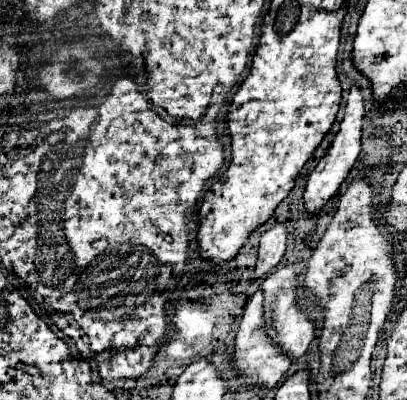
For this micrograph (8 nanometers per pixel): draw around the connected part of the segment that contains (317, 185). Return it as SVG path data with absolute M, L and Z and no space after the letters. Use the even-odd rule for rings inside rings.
M354 86L348 94L348 104L346 104L346 114L344 120L340 122L340 132L336 134L332 146L328 148L326 156L318 162L314 172L308 176L306 190L304 190L304 208L308 214L318 214L324 204L338 192L340 184L346 180L348 172L352 170L358 154L360 154L360 136L362 136L362 116L364 116L364 106L362 106L362 92Z

